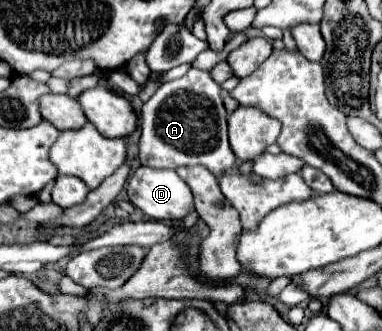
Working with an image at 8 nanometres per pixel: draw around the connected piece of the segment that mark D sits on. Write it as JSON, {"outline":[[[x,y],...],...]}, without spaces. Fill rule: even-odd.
{"outline":[[[140,165],[128,179],[128,197],[134,207],[142,209],[148,217],[158,221],[178,221],[194,209],[194,195],[190,187],[172,169],[152,169]]]}

